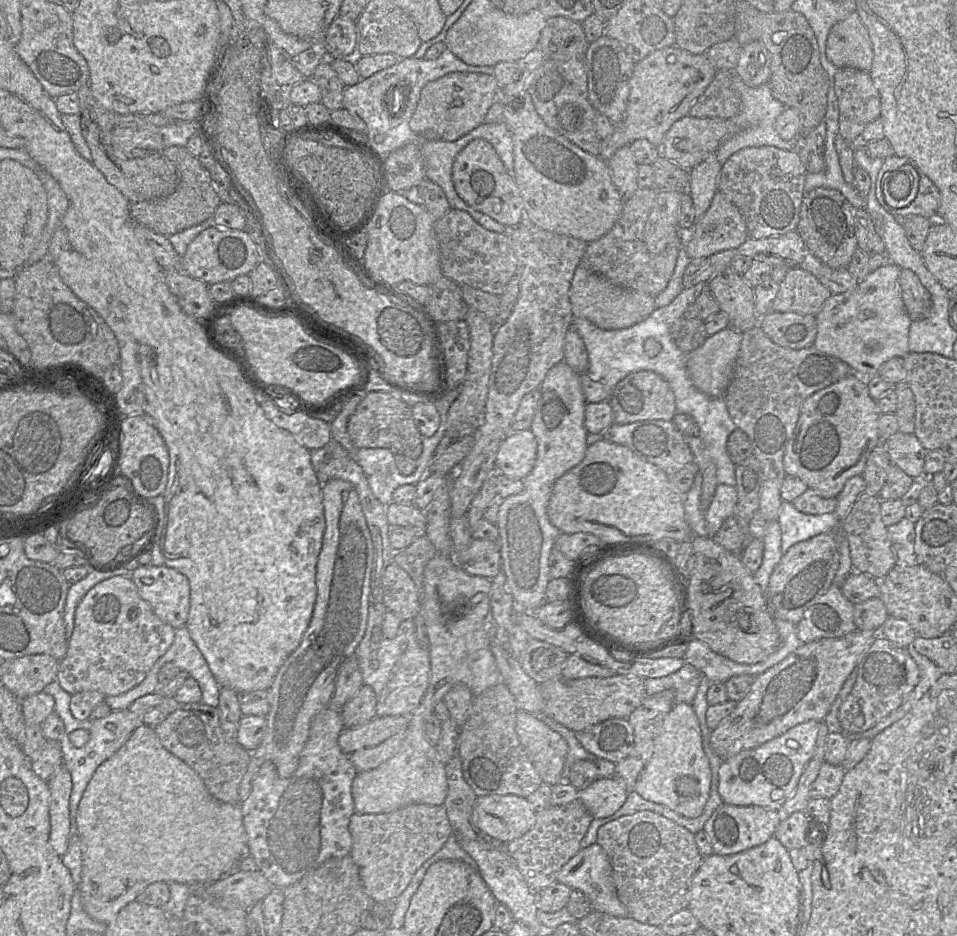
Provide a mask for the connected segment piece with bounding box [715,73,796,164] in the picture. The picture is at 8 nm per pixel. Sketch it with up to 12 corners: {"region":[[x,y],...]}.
{"region":[[733,73],[737,132],[715,153],[723,164],[738,151],[771,146],[796,151],[775,130],[785,106],[768,84],[749,87]]}

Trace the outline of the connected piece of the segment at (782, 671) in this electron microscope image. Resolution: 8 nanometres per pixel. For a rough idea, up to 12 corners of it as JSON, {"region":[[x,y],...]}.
{"region":[[878,631],[803,643],[711,731],[727,760],[822,722]]}

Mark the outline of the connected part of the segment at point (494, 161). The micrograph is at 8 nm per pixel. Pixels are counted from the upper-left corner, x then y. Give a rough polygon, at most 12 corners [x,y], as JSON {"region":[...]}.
{"region":[[483,139],[455,157],[459,197],[504,226],[525,209],[514,176]]}

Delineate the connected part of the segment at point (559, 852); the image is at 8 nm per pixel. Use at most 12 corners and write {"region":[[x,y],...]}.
{"region":[[579,800],[505,844],[529,889],[557,883],[593,819]]}

